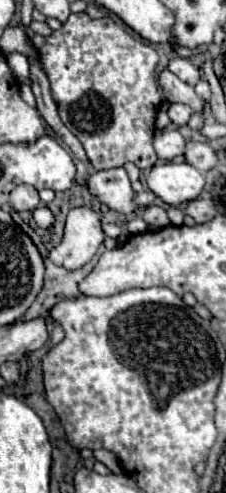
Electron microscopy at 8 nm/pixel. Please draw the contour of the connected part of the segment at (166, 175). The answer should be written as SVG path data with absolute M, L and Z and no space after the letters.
M158 162L152 166L146 184L162 202L180 206L200 196L204 190L204 176L190 164Z

